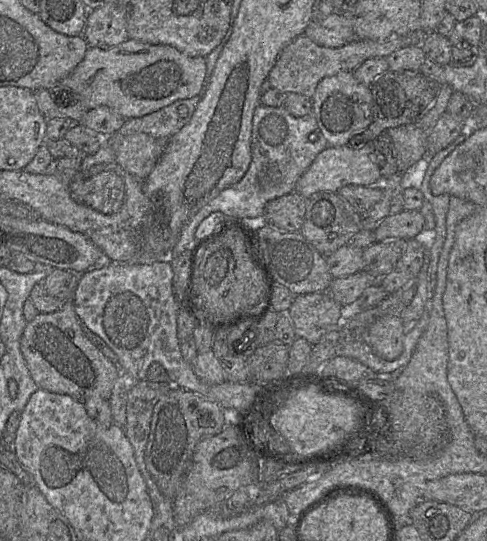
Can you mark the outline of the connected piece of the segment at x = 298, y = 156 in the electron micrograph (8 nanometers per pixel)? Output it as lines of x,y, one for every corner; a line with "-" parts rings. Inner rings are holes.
260,103
253,115
252,159
247,172
238,183
224,189
184,224
170,257
175,257
186,250
190,251
197,241
195,240
197,227
213,212
221,212
226,217
262,221
266,204
273,199
293,193
300,176
311,166
317,155
328,146
313,113
295,117
284,106
270,107

